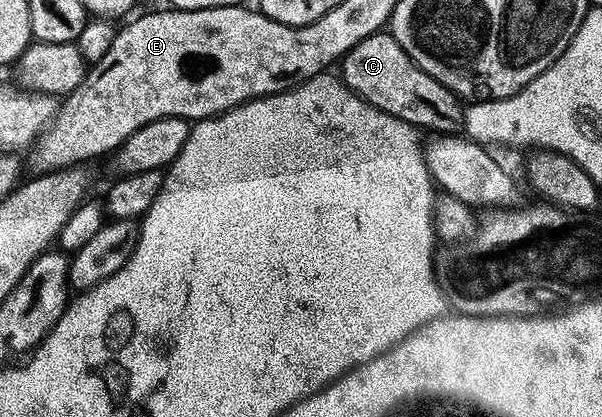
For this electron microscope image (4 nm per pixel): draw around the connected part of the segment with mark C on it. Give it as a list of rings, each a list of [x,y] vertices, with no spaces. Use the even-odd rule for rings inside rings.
[[[388,31],[372,33],[370,37],[363,39],[363,43],[355,43],[355,47],[351,47],[351,51],[347,51],[341,58],[339,68],[341,68],[339,76],[342,83],[356,97],[361,97],[367,103],[371,103],[371,107],[375,107],[387,115],[403,119],[418,130],[449,131],[454,128],[452,125],[460,126],[462,124],[463,105],[457,94],[451,92],[447,87],[443,87],[443,83],[431,79],[431,75],[427,75],[427,71],[423,71],[423,67],[415,64],[411,55],[407,55],[407,51],[403,47],[399,47],[393,34]]]

